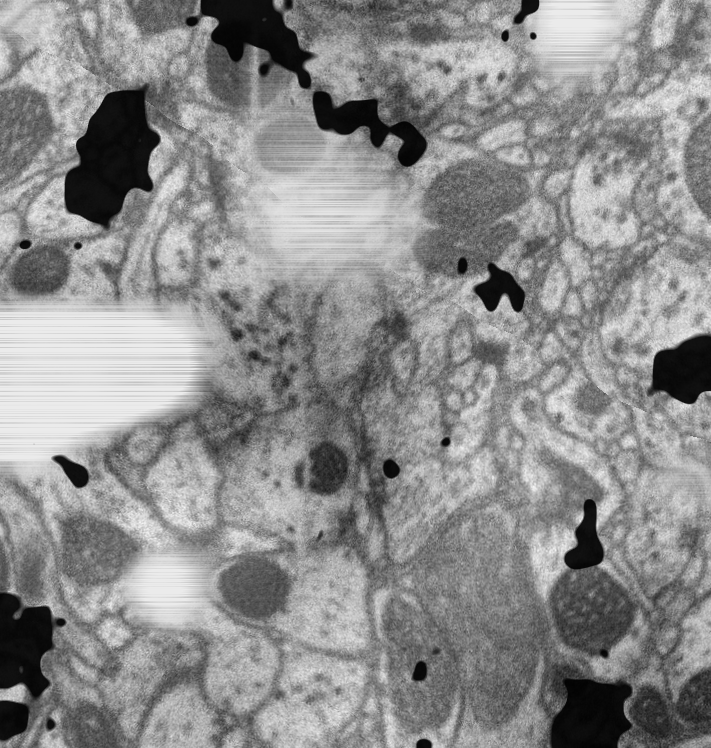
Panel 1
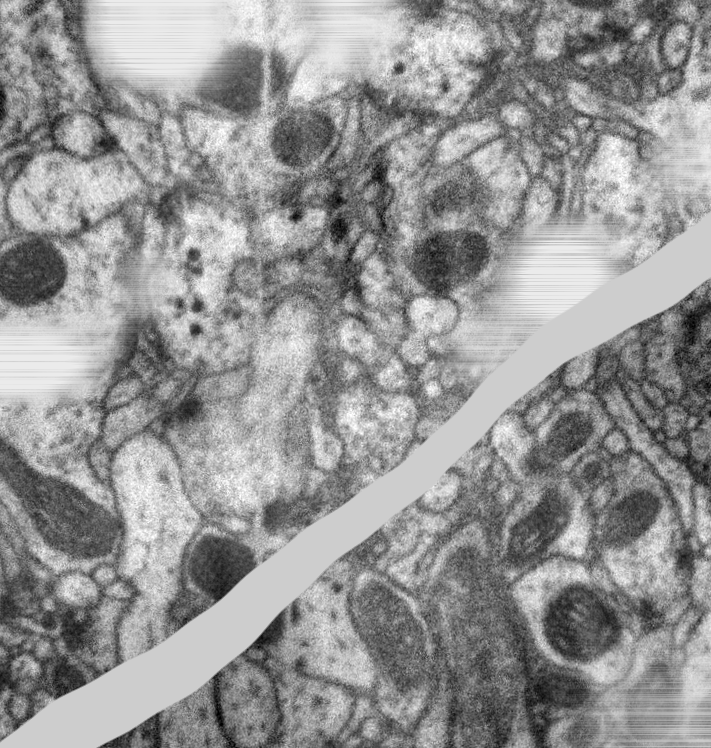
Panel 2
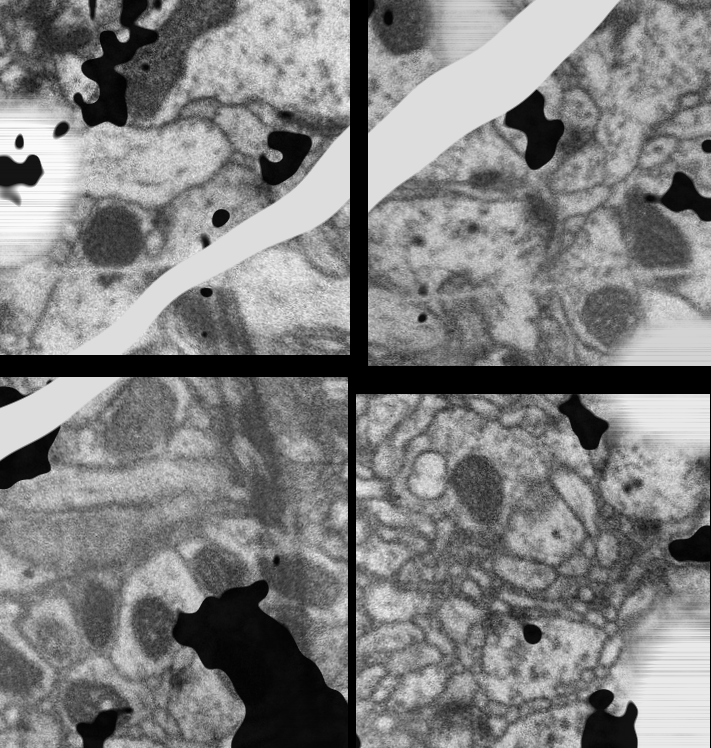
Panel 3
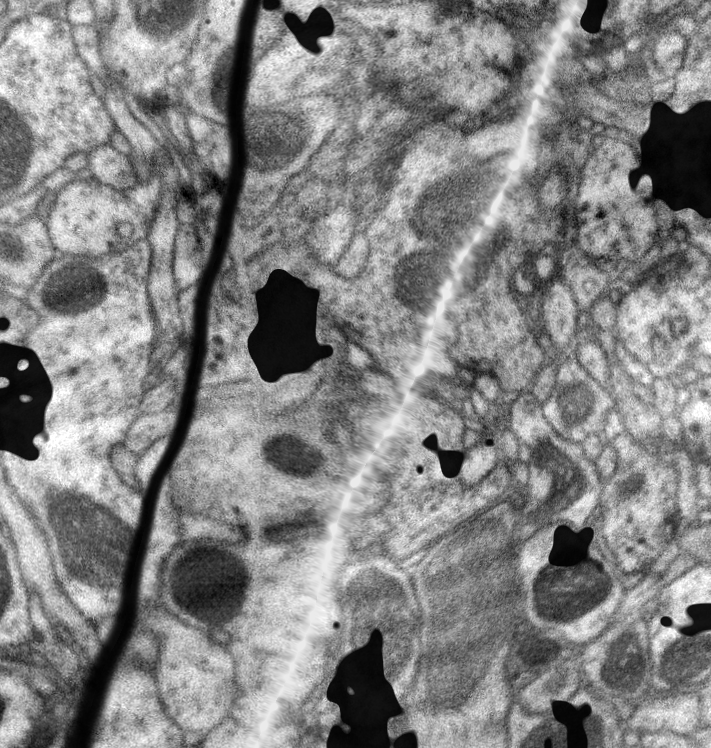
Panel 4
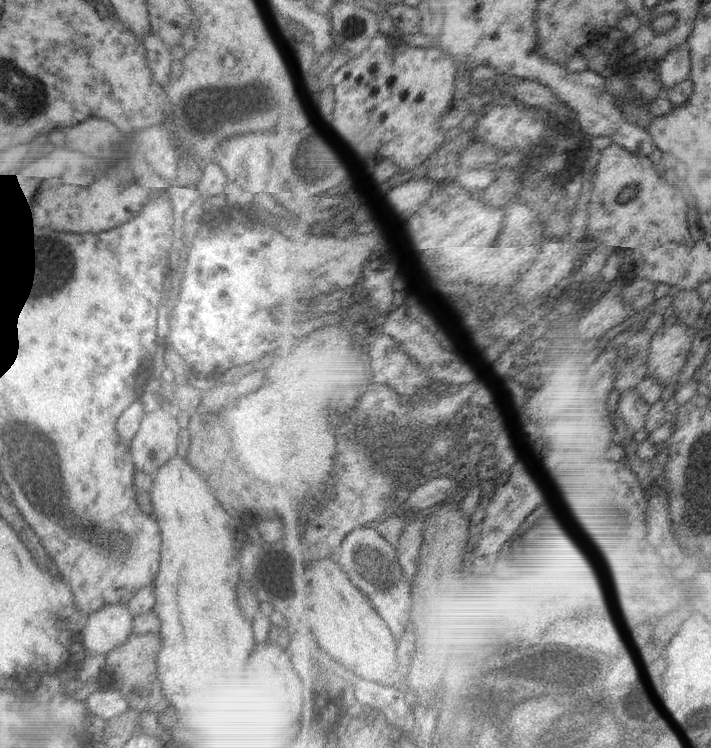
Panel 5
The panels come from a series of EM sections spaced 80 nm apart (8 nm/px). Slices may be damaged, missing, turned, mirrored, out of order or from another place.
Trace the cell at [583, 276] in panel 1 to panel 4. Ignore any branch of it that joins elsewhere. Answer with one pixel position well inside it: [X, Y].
[578, 269]

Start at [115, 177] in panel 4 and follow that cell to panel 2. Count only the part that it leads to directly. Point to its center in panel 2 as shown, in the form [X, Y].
[82, 135]

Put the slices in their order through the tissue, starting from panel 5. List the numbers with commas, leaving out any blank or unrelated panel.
5, 3, 2, 4, 1

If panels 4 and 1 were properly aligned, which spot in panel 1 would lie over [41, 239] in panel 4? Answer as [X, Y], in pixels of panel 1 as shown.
[15, 225]

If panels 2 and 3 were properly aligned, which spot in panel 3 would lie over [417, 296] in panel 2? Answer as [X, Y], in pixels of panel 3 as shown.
[445, 459]

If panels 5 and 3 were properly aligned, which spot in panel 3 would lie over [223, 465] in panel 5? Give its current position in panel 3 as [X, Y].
[211, 202]

